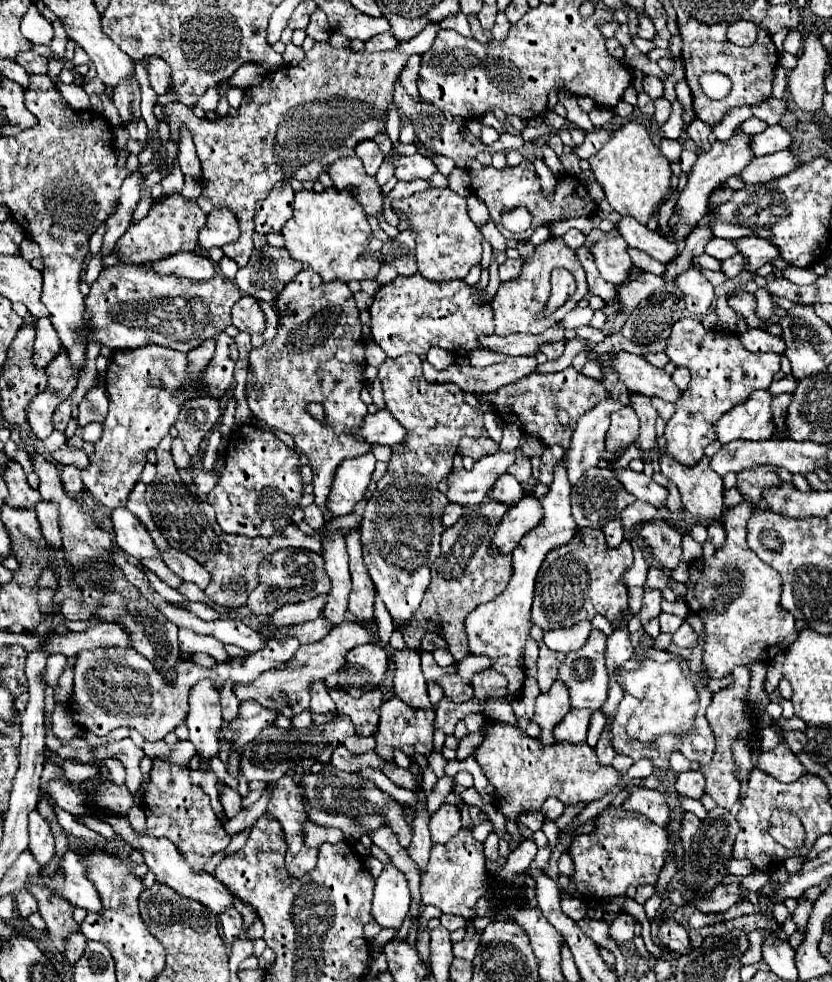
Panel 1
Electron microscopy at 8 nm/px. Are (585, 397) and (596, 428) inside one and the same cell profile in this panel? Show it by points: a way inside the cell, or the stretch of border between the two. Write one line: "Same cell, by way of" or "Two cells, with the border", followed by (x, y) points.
Two cells, with the border (567, 451), (570, 448), (572, 433), (576, 428), (578, 419), (584, 413), (591, 411), (598, 403), (613, 398), (612, 392), (608, 391), (601, 381)

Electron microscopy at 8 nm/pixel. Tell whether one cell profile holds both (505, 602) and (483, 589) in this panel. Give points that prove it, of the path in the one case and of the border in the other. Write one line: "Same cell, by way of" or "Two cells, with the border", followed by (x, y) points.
Two cells, with the border (469, 654), (465, 626), (466, 619), (470, 613), (473, 613), (478, 608), (478, 605), (495, 599), (504, 591), (513, 573), (513, 559), (511, 555)

